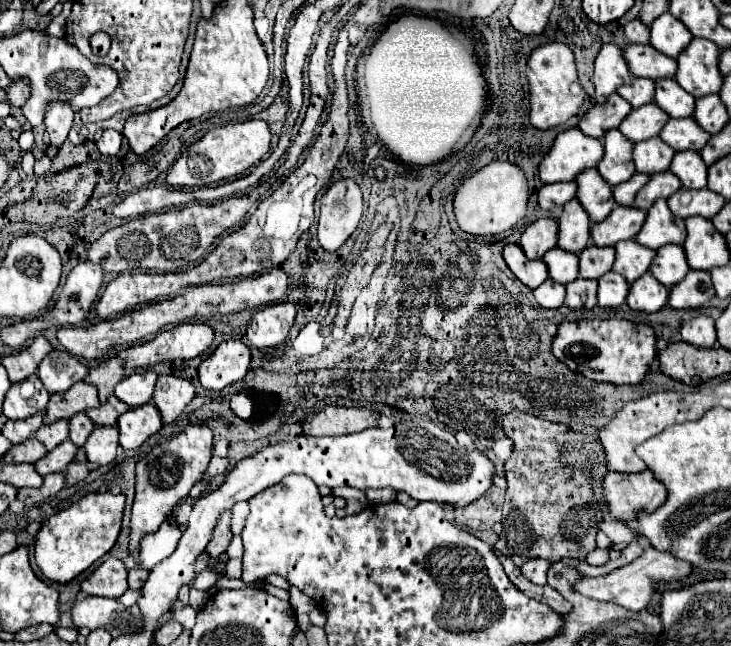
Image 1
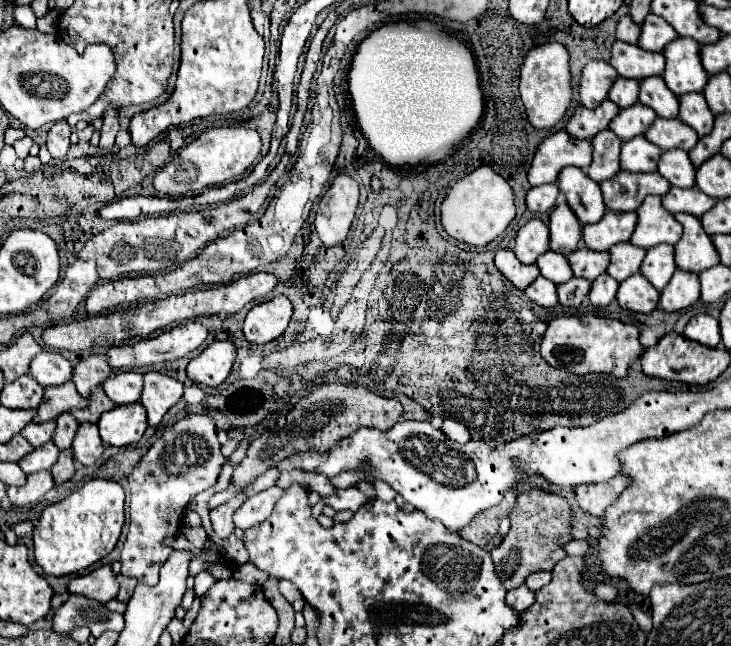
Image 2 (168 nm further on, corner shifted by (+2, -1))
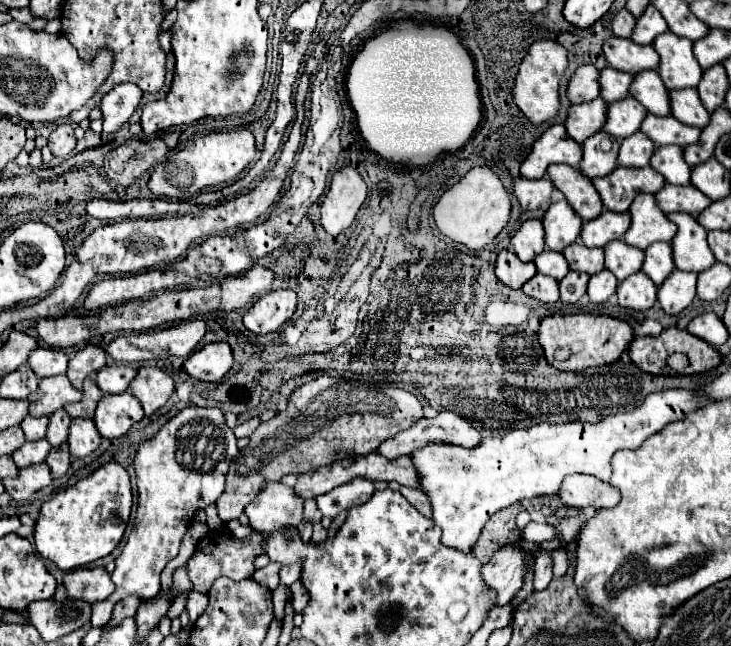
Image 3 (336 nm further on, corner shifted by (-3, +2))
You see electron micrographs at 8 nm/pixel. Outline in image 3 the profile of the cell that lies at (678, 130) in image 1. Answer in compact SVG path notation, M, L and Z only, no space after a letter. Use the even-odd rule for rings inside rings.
M648 113L648 117L640 125L640 131L646 133L654 141L656 147L672 145L672 143L686 147L686 145L692 145L694 141L698 141L698 137L700 137L698 127L684 125L684 123L676 121L672 115L658 117L658 115Z

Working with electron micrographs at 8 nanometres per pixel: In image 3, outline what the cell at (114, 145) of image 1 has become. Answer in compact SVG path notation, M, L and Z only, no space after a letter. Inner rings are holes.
M122 83L116 85L106 97L102 97L102 119L104 119L104 133L116 133L122 123L128 121L128 117L134 113L142 99L142 89L134 83Z

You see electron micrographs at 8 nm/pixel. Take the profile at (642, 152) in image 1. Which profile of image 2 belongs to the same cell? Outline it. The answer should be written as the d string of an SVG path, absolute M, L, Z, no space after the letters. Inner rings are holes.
M635 136L621 148L621 168L629 172L653 172L657 170L661 152L663 150L645 140L645 136Z

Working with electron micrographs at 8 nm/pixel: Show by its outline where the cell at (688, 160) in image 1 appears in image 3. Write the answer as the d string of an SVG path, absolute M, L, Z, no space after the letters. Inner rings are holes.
M678 145L658 147L656 153L650 157L650 167L656 169L670 185L690 183L690 165L686 165L682 157L682 147Z

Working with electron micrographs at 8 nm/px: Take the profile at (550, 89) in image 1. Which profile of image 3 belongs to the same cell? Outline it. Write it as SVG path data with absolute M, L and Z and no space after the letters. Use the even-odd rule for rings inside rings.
M536 41L530 45L528 55L522 59L518 67L518 75L512 87L512 97L518 109L532 121L534 125L540 125L552 117L556 117L560 109L560 99L558 99L558 83L568 65L566 59L566 49L558 45L556 41Z

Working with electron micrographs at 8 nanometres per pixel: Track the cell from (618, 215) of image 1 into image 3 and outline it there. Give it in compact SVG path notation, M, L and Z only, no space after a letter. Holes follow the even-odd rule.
M604 209L600 217L584 221L580 237L586 247L604 247L608 241L622 239L628 227L630 227L630 213L614 213Z

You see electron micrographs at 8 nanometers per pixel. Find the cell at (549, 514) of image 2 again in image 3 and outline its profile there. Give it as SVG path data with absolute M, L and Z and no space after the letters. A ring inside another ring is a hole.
M512 545L502 547L494 557L482 565L482 581L496 591L494 605L508 605L514 593L522 587L522 577L526 573L524 567L526 551L520 551Z

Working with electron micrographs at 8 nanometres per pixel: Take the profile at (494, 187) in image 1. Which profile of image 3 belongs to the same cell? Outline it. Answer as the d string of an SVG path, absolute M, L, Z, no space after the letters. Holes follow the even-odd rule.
M474 167L440 197L432 215L442 235L476 251L494 241L494 237L506 227L510 219L510 193L488 167Z

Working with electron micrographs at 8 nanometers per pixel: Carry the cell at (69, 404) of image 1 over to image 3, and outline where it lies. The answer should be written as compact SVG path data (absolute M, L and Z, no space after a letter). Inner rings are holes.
M66 375L46 377L46 379L40 381L38 389L34 393L30 393L28 413L32 417L52 415L62 405L72 403L72 401L80 401L80 399L82 399L82 393L70 385Z

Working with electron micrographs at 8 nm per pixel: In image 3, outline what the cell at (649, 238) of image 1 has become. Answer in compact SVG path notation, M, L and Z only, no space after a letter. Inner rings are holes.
M640 193L632 205L630 205L630 229L624 235L624 241L632 247L638 249L646 249L648 245L656 243L656 241L666 241L670 243L674 233L676 233L676 225L672 221L666 219L666 215L658 209L654 195L648 193Z

